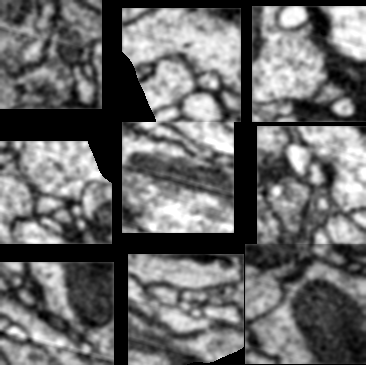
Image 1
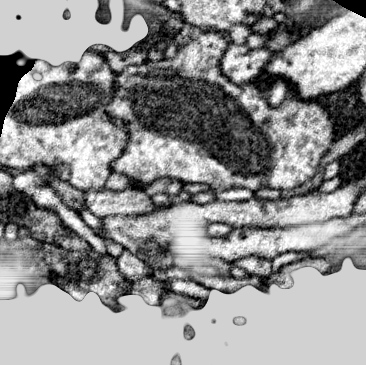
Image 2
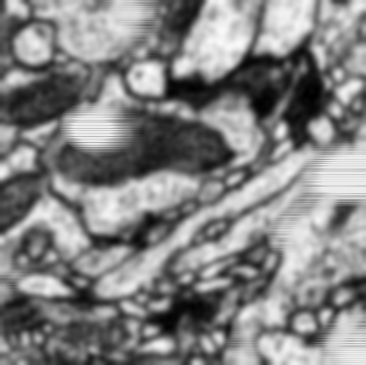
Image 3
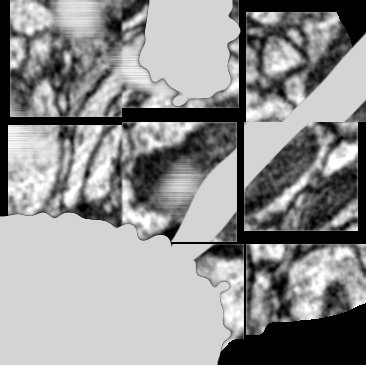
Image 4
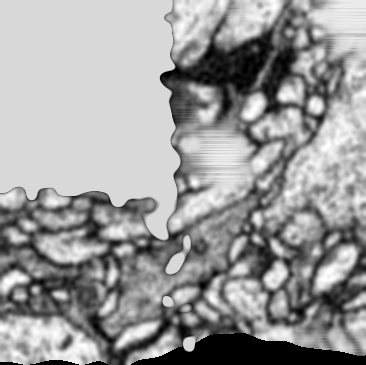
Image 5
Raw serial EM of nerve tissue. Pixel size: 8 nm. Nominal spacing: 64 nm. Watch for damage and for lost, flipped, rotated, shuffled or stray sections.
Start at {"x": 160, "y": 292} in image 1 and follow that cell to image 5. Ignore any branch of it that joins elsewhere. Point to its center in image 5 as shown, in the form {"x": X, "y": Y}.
{"x": 292, "y": 92}

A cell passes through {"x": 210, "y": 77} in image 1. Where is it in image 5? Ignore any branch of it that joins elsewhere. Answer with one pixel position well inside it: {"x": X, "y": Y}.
{"x": 276, "y": 276}

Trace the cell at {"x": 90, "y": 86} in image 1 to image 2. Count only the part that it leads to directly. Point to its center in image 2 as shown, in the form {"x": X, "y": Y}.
{"x": 176, "y": 273}

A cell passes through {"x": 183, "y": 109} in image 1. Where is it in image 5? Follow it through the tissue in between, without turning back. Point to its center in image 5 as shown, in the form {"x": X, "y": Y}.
{"x": 338, "y": 266}

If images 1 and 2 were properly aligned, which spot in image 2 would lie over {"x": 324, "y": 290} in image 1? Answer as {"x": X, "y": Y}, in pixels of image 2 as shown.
{"x": 155, "y": 87}

